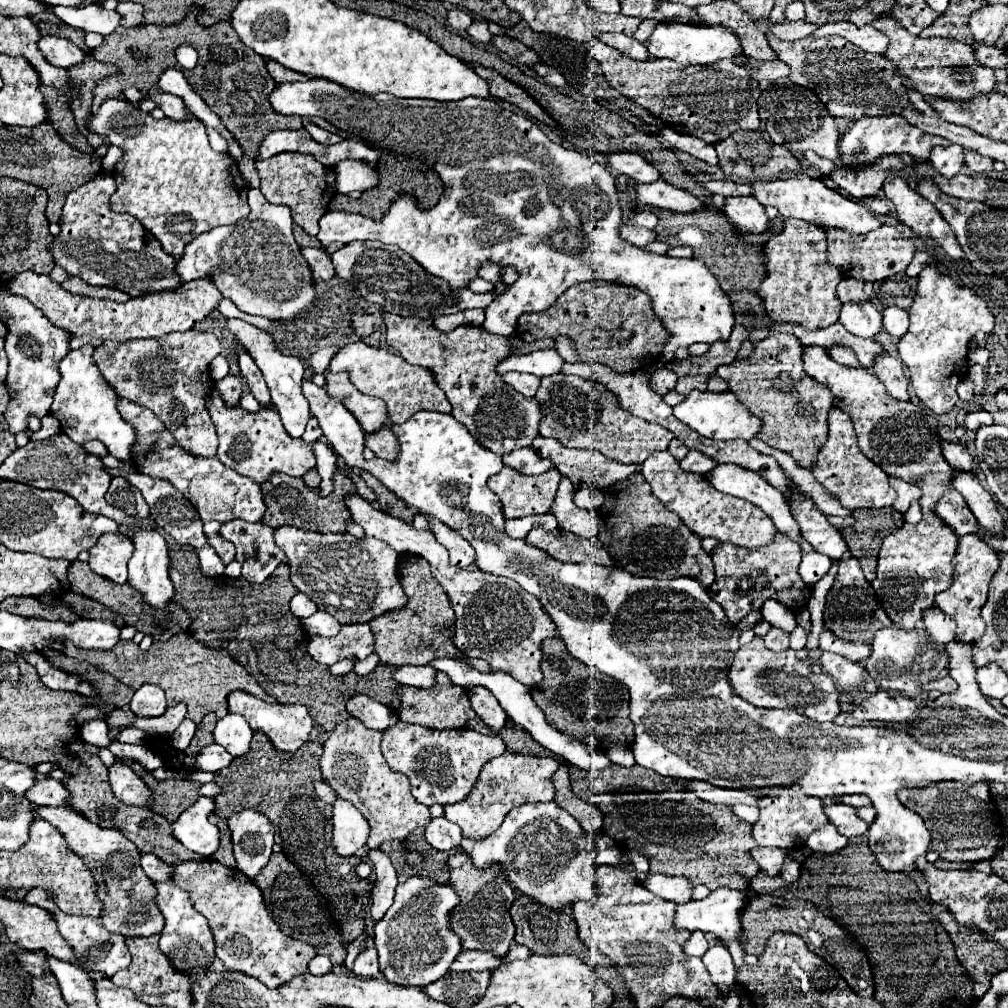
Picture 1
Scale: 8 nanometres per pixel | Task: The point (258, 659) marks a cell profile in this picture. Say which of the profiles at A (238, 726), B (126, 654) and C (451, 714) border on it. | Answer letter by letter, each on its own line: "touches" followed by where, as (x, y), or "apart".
A: apart
B: touches (235, 661)
C: touches (398, 698)

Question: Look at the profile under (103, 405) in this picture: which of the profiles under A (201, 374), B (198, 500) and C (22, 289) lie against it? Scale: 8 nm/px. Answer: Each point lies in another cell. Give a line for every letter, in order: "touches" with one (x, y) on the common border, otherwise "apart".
A: touches (102, 375)
B: touches (130, 424)
C: touches (83, 345)

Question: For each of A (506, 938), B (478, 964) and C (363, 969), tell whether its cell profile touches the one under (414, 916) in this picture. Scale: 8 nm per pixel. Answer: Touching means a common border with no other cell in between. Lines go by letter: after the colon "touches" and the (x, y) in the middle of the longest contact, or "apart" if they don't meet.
A: touches (449, 917)
B: touches (454, 959)
C: touches (377, 955)

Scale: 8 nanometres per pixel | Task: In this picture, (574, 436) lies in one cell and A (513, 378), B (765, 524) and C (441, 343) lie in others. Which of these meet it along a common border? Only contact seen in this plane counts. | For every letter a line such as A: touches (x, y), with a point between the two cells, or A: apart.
A: touches (538, 387)
B: touches (651, 454)
C: touches (540, 412)

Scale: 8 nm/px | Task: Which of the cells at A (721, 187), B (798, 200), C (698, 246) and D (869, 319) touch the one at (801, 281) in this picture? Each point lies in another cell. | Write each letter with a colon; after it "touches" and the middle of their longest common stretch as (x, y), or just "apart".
A: apart
B: touches (806, 221)
C: touches (764, 266)
D: touches (840, 313)

